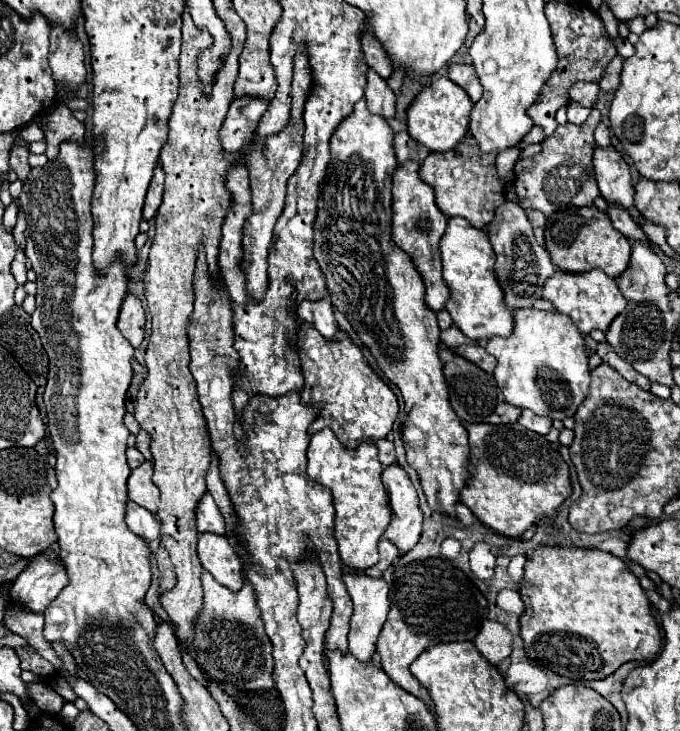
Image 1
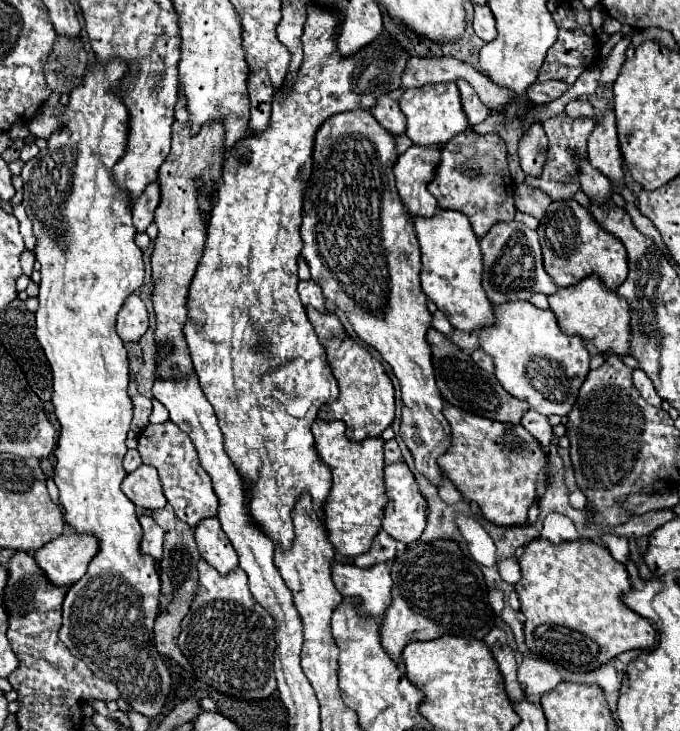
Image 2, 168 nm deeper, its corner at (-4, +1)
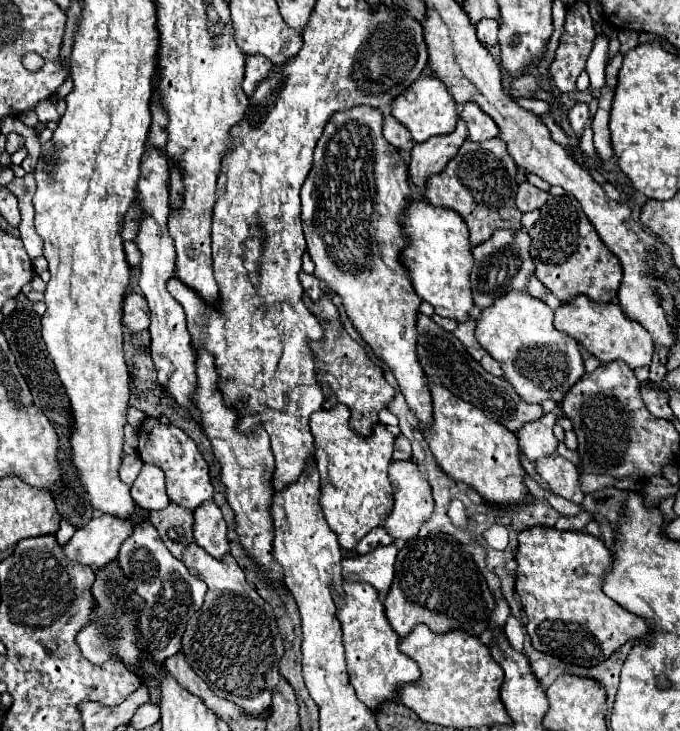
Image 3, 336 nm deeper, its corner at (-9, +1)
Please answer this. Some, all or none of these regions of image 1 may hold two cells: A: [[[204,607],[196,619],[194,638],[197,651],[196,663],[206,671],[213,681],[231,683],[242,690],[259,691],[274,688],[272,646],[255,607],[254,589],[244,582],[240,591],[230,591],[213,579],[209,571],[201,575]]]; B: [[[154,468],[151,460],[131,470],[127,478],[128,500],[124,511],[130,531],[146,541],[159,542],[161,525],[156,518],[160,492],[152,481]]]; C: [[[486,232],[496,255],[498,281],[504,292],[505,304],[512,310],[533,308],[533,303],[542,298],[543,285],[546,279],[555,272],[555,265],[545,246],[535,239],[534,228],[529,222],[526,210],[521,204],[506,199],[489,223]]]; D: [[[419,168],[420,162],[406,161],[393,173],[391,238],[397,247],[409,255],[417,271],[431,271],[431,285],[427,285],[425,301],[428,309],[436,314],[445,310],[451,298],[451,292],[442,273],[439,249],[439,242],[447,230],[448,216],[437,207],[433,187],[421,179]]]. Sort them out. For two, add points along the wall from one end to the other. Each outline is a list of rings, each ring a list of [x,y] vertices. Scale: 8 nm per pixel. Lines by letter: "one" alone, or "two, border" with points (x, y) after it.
A: one
B: two, border (128, 499), (130, 498), (155, 514)
C: one
D: one

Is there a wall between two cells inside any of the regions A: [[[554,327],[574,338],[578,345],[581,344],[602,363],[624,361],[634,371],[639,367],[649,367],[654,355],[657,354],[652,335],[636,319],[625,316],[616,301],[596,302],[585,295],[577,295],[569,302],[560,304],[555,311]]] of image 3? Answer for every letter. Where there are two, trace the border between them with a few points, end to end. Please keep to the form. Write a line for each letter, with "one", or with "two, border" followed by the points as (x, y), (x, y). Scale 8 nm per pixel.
A: one

